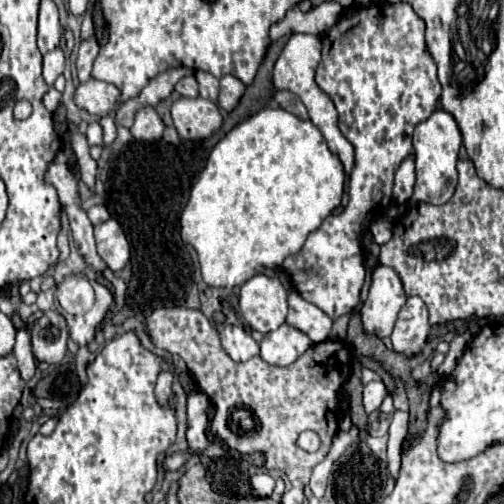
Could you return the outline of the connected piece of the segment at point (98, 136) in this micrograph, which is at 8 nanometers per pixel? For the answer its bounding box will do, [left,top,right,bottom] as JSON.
[86,122,102,146]

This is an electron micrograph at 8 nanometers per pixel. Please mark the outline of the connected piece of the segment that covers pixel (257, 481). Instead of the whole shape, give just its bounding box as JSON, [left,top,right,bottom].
[250,474,274,496]

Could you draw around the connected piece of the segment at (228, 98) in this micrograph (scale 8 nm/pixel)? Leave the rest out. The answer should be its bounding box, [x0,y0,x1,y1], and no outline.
[218,76,244,112]

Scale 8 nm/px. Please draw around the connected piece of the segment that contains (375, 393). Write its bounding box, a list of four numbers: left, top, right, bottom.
[362,380,388,414]

